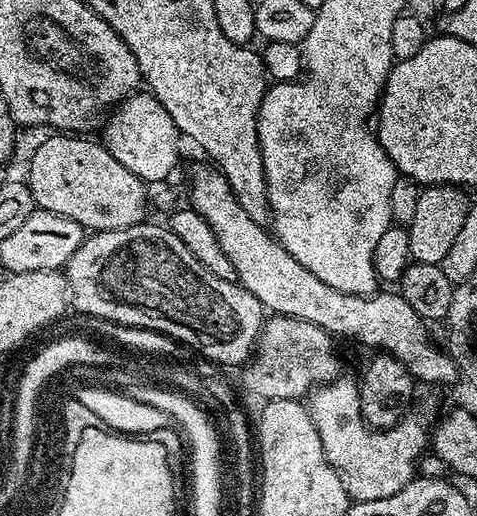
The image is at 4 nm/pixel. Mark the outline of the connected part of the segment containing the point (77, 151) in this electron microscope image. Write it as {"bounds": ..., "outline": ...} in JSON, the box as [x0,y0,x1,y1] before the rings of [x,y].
{"bounds":[26,133,150,232],"outline":[[[52,133],[36,147],[32,160],[28,163],[26,182],[30,193],[34,193],[37,208],[50,213],[58,213],[58,217],[70,217],[70,221],[78,221],[89,232],[113,231],[126,229],[145,222],[150,207],[150,187],[143,179],[134,177],[122,161],[118,161],[104,147],[103,142],[92,140],[92,137],[81,137],[76,133]]]}

